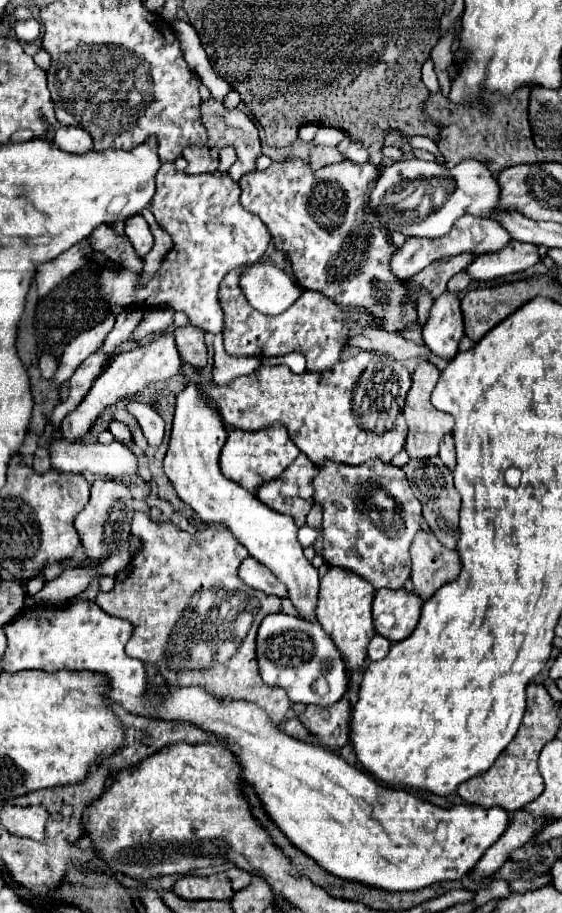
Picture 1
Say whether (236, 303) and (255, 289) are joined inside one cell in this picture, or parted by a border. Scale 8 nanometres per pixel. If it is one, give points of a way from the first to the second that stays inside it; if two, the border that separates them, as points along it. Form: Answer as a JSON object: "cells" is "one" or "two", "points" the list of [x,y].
{"cells":"two","points":[[248,266],[239,275],[239,285],[243,289],[246,300],[256,310],[270,316],[277,316],[288,310],[291,306]]}

